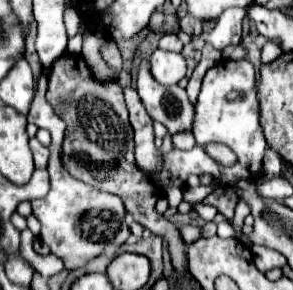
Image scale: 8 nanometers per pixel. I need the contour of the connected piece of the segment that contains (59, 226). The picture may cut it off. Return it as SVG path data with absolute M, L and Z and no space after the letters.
M41 73L37 79L37 91L35 99L31 103L27 121L35 123L37 127L43 127L51 133L51 145L49 145L49 177L51 177L51 191L41 197L31 201L33 205L33 215L41 223L41 235L39 239L49 245L51 253L55 253L59 259L63 259L67 269L77 269L81 267L89 257L97 257L103 253L105 243L111 241L115 247L123 245L129 237L129 227L125 223L125 207L119 197L113 197L111 193L103 193L99 189L93 189L63 171L61 167L61 141L65 133L65 121L51 109L51 105L45 99L47 91L47 75Z

